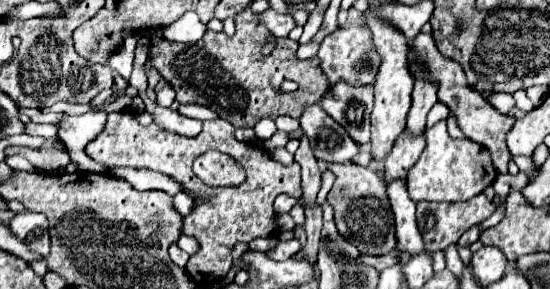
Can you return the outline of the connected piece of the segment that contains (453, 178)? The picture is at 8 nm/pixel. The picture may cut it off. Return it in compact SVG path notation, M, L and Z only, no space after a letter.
M439 121L427 129L427 147L407 173L407 189L413 201L467 201L483 193L497 177L491 151L473 139L453 139L447 123Z

